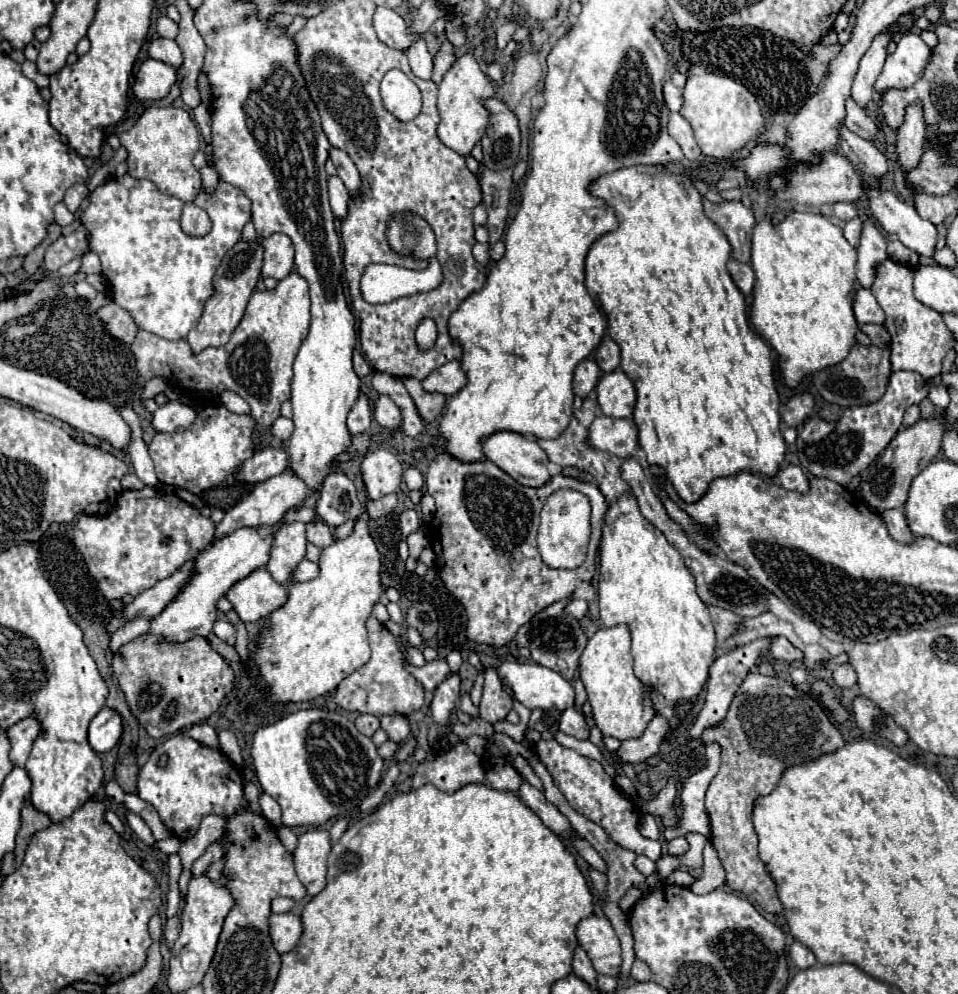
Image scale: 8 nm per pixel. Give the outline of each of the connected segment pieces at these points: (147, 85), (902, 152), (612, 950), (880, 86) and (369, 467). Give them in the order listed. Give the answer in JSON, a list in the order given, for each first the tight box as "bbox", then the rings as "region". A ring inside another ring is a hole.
[{"bbox":[133,57,177,101],"region":[[[147,57],[135,75],[133,93],[141,101],[163,99],[167,97],[171,85],[175,83],[177,83],[177,71],[171,65]]]},{"bbox":[895,103,927,175],"region":[[[911,103],[905,109],[903,127],[897,131],[895,139],[897,161],[905,175],[919,165],[925,143],[925,127],[927,125],[923,123],[923,107],[919,107],[919,103]]]},{"bbox":[577,917,621,977],"region":[[[587,917],[577,925],[577,941],[587,951],[593,967],[601,975],[617,977],[621,967],[621,945],[607,917]]]},{"bbox":[875,35,931,95],"region":[[[903,35],[897,43],[893,55],[887,57],[885,67],[875,81],[875,91],[883,95],[889,89],[903,89],[913,87],[921,77],[931,61],[931,49],[923,43],[919,35]]]},{"bbox":[361,449,403,499],"region":[[[375,449],[365,455],[365,459],[361,463],[361,475],[363,475],[365,487],[369,491],[369,497],[381,499],[381,497],[397,491],[397,487],[401,483],[403,467],[391,451]]]}]

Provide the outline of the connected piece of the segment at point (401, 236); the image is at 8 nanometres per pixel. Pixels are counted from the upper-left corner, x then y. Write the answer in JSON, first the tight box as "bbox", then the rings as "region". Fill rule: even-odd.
{"bbox":[387,213,435,261],"region":[[[409,213],[393,215],[387,237],[393,251],[415,259],[435,261],[435,235],[421,217],[413,217]]]}

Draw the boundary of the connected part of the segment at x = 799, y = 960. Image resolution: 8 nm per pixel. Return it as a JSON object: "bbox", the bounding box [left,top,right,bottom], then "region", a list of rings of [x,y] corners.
{"bbox":[789,941,817,969],"region":[[[793,941],[793,943],[791,943],[789,955],[791,955],[791,961],[793,961],[799,969],[809,969],[809,967],[817,965],[817,957],[813,955],[813,951],[807,949],[805,945],[801,945],[799,941]]]}

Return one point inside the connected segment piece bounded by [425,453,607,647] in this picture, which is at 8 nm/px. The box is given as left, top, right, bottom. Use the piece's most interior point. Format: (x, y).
(484, 534)

